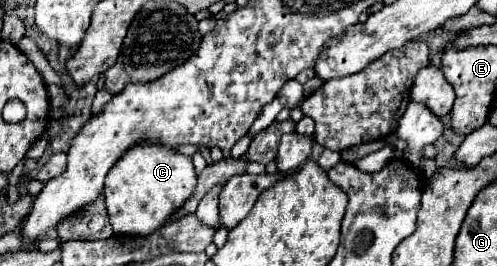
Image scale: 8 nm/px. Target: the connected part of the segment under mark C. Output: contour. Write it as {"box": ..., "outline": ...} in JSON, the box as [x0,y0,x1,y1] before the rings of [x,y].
{"box":[102,140,196,236],"outline":[[[150,140],[134,144],[134,148],[130,148],[118,164],[110,168],[102,192],[114,234],[150,236],[190,198],[194,188],[196,172],[190,156],[162,144],[152,144]]]}

